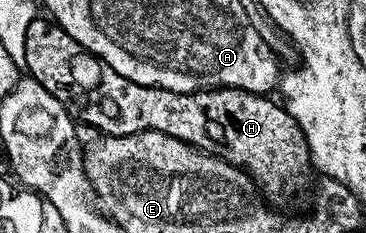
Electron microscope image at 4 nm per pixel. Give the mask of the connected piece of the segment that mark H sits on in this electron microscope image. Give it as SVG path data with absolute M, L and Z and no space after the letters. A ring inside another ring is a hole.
M38 17L30 21L30 29L26 29L26 61L23 66L27 74L42 85L49 93L62 93L62 83L76 79L80 83L80 109L68 109L68 114L81 124L89 123L97 127L104 135L133 135L139 131L157 131L170 137L178 137L192 147L198 147L209 153L222 153L222 158L233 167L243 169L250 176L251 182L258 188L265 200L280 199L284 195L284 203L288 207L296 207L300 203L299 195L309 194L313 186L314 167L312 154L308 152L308 142L294 117L290 117L288 108L276 103L272 97L255 95L233 87L213 87L207 91L191 91L190 93L174 93L161 87L143 87L118 73L106 70L96 56L91 55L70 33L62 30L56 22L48 17ZM80 51L80 73L72 73L74 57Z

